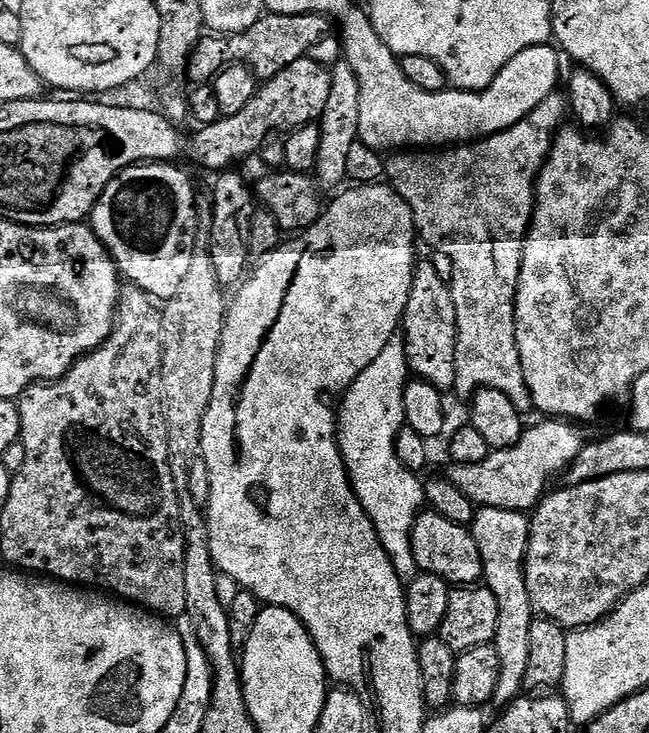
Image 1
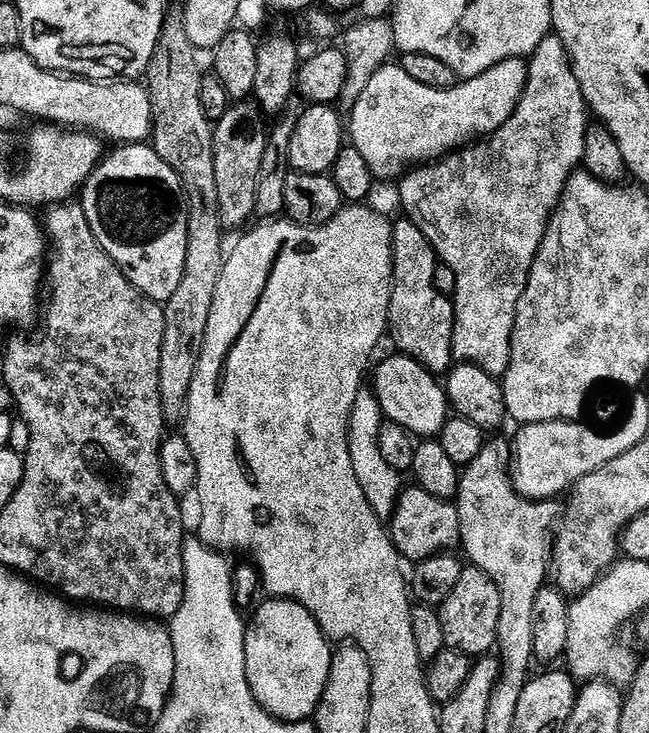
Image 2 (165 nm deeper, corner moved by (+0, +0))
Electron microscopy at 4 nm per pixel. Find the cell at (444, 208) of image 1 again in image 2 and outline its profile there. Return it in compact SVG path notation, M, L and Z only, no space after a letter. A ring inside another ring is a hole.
M550 34L537 46L530 57L528 81L524 87L524 97L518 102L516 113L491 138L485 139L483 142L473 143L471 146L465 146L451 155L445 156L439 162L432 162L427 166L417 167L415 170L409 171L399 181L400 200L404 203L405 210L408 211L405 212L407 219L412 220L420 227L422 234L426 234L426 238L432 243L432 248L442 261L443 267L445 264L456 275L456 296L454 295L456 325L454 326L452 355L457 361L478 366L482 370L486 370L486 374L497 378L503 377L505 370L510 366L512 335L514 334L518 302L526 290L528 275L532 273L532 267L536 261L536 256L540 252L540 247L544 241L544 236L548 232L549 225L562 204L562 197L568 191L568 185L574 173L579 169L576 167L579 164L581 167L585 163L588 151L588 137L590 135L590 123L588 124L588 120L590 121L590 109L588 103L584 101L580 83L576 77L574 61L568 54L568 47L559 36Z

